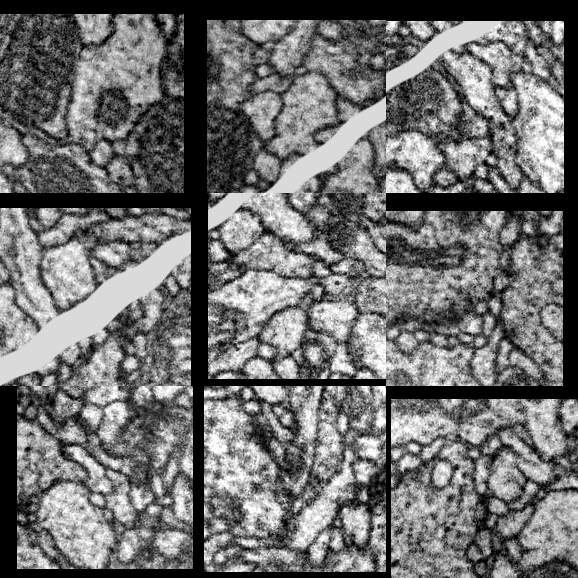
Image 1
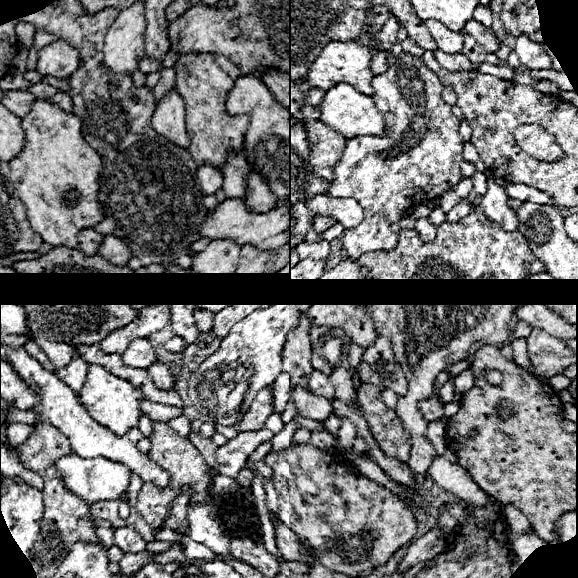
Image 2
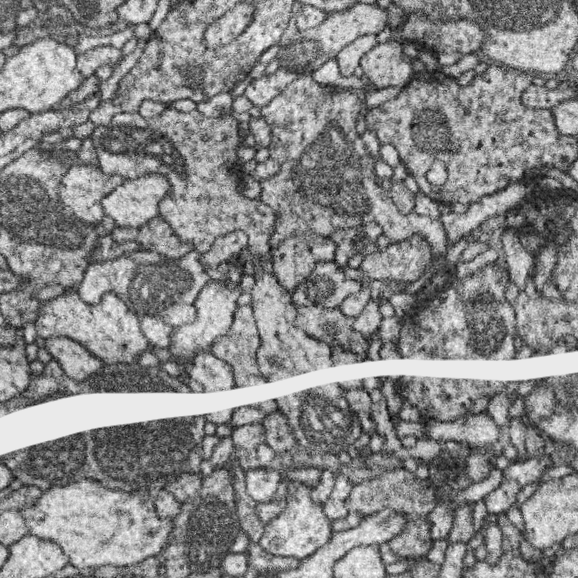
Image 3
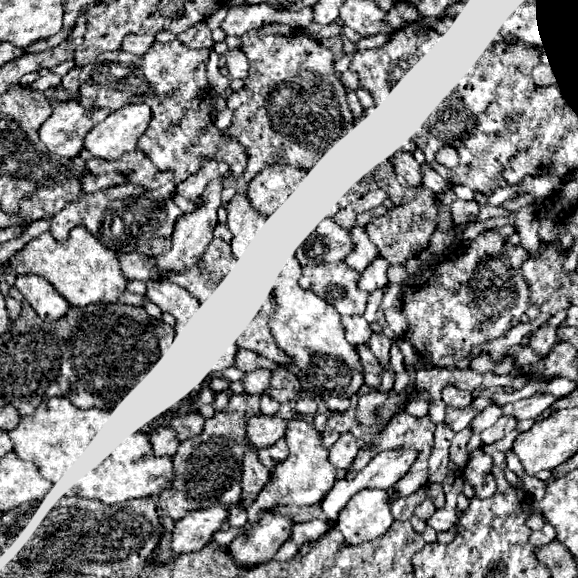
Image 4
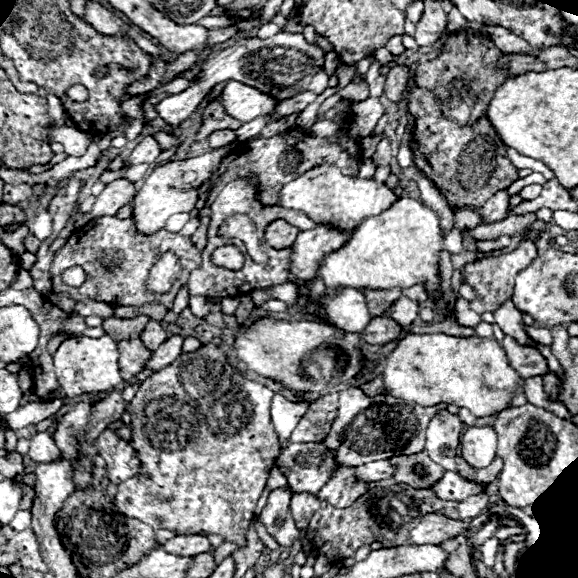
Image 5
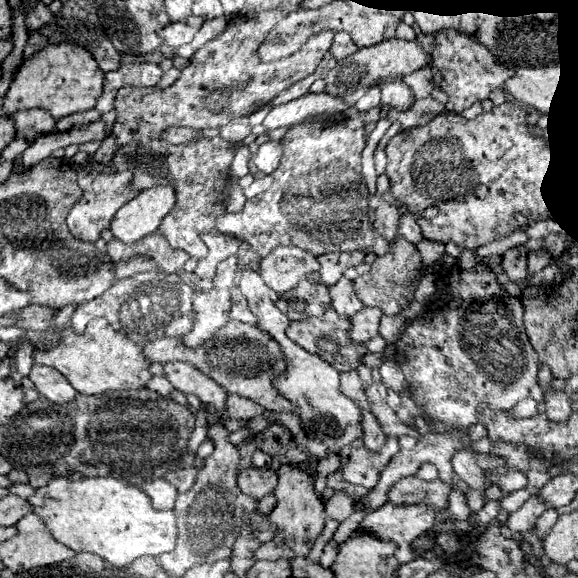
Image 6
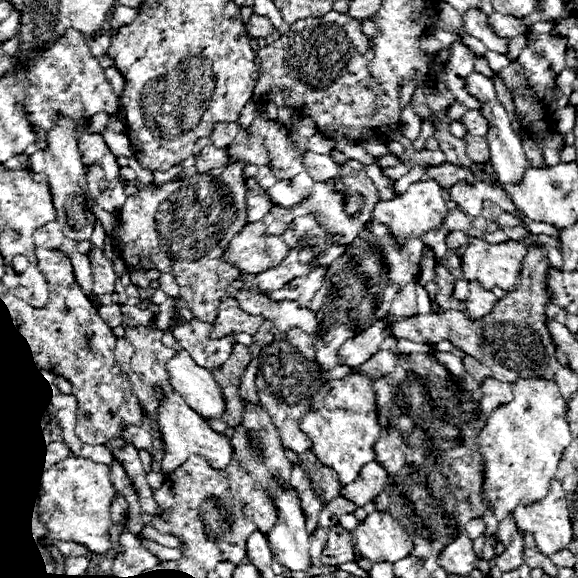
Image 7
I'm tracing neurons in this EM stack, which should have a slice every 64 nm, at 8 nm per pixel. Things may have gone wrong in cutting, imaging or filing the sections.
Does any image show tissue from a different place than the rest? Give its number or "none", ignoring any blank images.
5

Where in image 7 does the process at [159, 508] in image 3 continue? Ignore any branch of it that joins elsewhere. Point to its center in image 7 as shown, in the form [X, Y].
[495, 392]

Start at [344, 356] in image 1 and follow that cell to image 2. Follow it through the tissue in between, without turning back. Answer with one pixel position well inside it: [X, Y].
[355, 354]

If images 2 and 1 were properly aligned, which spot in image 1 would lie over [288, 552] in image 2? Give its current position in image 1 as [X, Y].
[170, 486]

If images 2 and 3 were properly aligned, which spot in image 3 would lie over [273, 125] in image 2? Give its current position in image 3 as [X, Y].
[125, 276]

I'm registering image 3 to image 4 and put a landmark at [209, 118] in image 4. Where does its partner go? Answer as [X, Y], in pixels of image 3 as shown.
[234, 187]

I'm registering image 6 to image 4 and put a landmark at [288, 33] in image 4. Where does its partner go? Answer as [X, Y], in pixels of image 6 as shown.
[331, 121]

